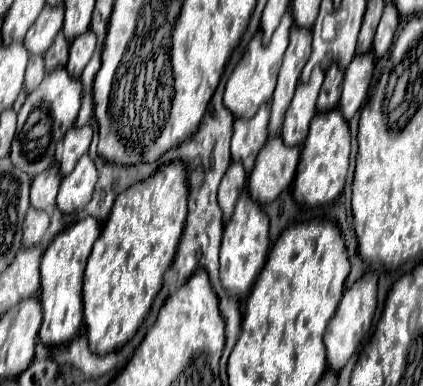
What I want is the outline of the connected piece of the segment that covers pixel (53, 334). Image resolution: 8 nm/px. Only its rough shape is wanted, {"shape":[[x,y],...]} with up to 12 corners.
{"shape":[[83,218],[41,260],[47,346],[81,328],[83,270],[101,226]]}

